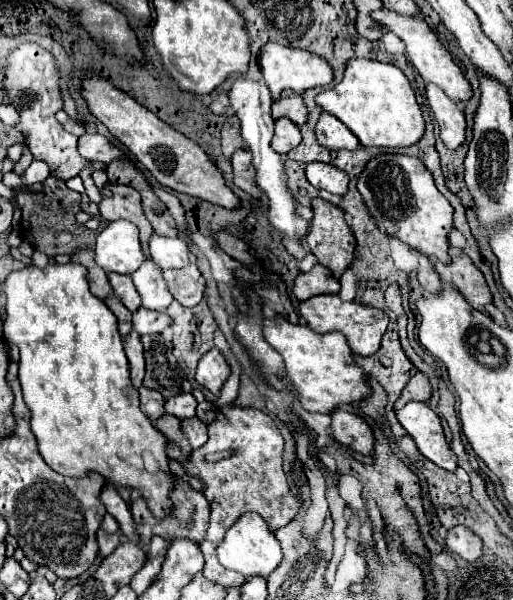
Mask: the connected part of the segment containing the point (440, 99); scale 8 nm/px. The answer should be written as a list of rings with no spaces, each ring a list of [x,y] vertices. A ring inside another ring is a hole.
[[[435,84],[425,86],[425,94],[429,100],[429,106],[433,110],[433,116],[441,128],[441,140],[447,148],[459,148],[465,140],[465,116],[463,110],[453,102],[441,88]]]

